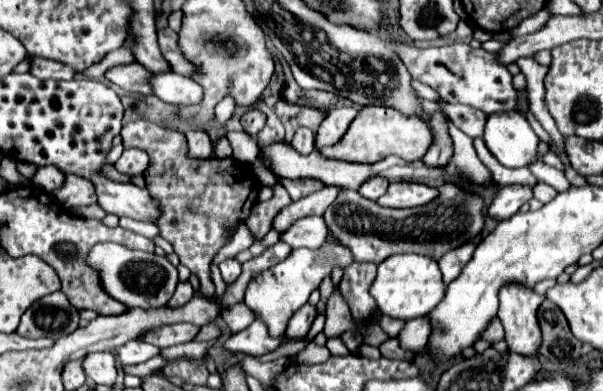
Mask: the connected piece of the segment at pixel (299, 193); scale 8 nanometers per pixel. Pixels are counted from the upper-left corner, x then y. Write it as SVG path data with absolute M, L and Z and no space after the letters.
M280 179L280 183L290 193L292 201L296 201L296 199L300 199L304 195L310 195L316 189L324 187L324 183L318 181L318 179Z

